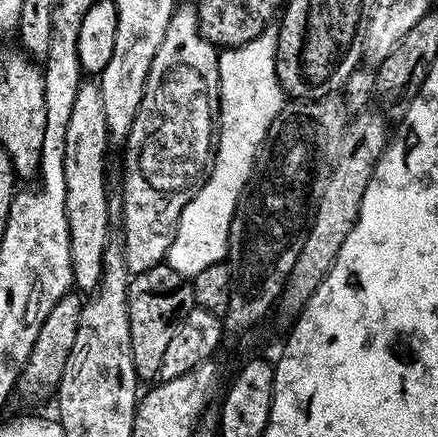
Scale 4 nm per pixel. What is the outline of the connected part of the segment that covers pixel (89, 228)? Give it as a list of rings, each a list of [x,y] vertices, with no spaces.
[[[82,83],[78,87],[71,107],[71,117],[67,119],[67,147],[65,148],[65,162],[63,175],[67,175],[67,223],[69,224],[69,242],[71,243],[71,263],[73,264],[73,284],[78,290],[92,291],[101,282],[103,271],[103,251],[111,240],[109,233],[109,193],[105,191],[105,148],[111,145],[111,138],[107,131],[107,119],[103,115],[103,99],[100,84]]]

